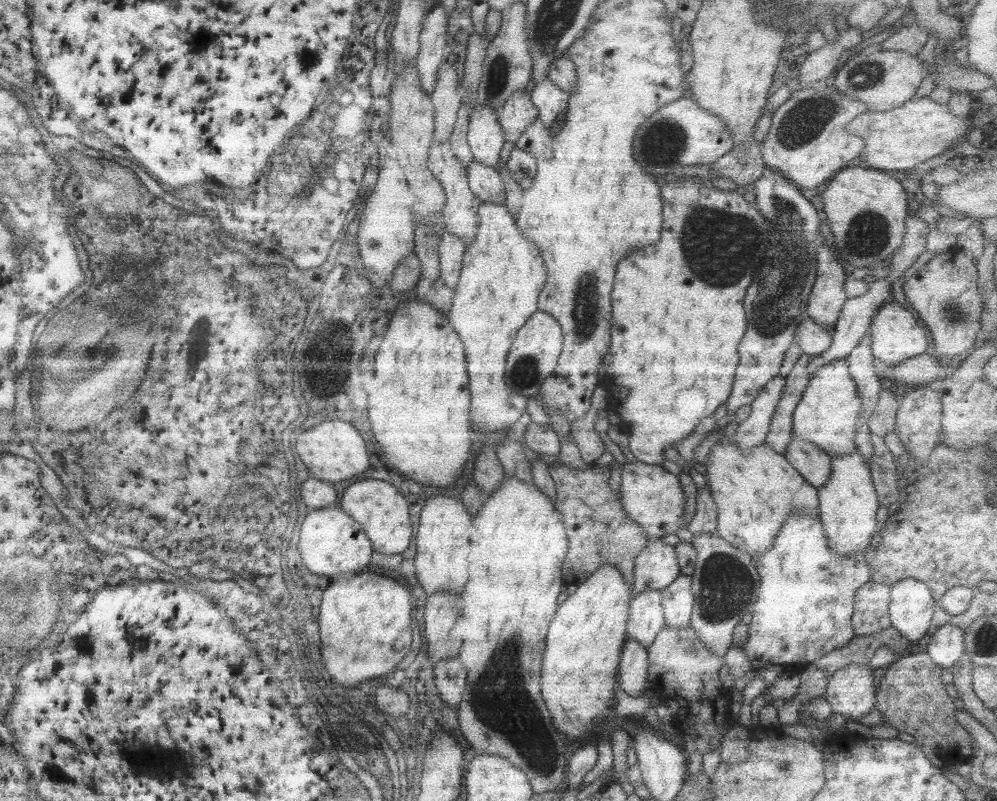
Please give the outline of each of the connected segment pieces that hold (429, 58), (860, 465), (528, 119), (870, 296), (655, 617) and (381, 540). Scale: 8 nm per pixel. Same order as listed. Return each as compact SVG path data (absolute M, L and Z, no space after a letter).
M439 4L430 6L430 11L425 14L419 35L418 53L415 57L415 71L419 79L419 87L427 95L435 87L439 63L443 61L446 53L446 36L448 14Z
M857 449L843 455L831 455L829 479L816 489L817 516L823 525L827 547L839 555L851 555L857 549L869 549L870 537L880 526L875 520L878 498L874 492L867 461Z
M524 89L515 91L505 99L501 109L497 109L497 122L505 141L515 144L523 129L537 118L537 110L529 96Z
M883 278L870 282L865 293L850 299L846 298L843 301L843 305L841 305L841 310L837 315L837 319L835 319L835 323L830 329L831 344L827 346L827 350L809 360L809 365L806 369L808 374L811 375L816 369L828 364L829 361L844 360L851 352L851 349L860 342L861 338L868 335L871 317L883 304L885 305L885 300L889 298L889 294L890 284L887 283L886 278Z
M643 590L629 601L625 636L645 649L649 648L655 635L664 626L660 598L660 590Z
M361 480L347 486L339 498L339 509L359 524L369 539L371 548L379 554L402 554L413 535L404 496L383 480Z

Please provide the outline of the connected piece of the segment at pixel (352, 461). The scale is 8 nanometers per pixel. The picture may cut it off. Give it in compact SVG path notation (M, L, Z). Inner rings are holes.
M325 420L301 432L295 440L295 454L299 456L303 466L311 472L311 476L323 482L339 482L351 478L369 466L367 448L359 432L351 424L339 420Z

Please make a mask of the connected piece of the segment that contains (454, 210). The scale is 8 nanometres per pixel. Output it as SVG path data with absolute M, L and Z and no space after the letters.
M431 141L427 154L427 168L432 172L435 180L440 184L445 196L441 223L445 231L453 236L458 236L465 243L471 243L477 230L476 212L481 201L473 195L467 184L466 168L455 158L447 141Z

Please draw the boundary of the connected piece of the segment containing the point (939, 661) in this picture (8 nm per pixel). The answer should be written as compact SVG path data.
M943 624L931 633L927 652L929 660L939 668L950 668L964 654L963 631L951 624Z

